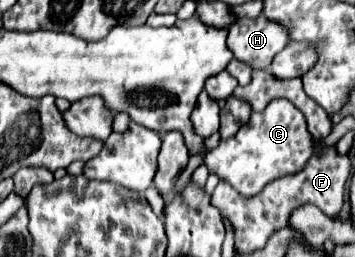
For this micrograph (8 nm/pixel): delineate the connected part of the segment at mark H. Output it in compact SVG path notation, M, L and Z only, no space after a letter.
M267 16L239 18L229 28L229 50L255 70L269 68L273 56L289 44L289 30Z

